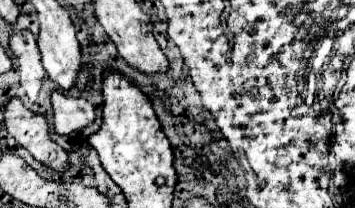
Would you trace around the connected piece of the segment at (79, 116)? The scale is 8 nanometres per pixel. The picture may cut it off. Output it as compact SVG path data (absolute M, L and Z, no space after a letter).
M54 90L50 100L54 110L54 130L58 134L70 134L94 120L94 106L84 98L64 96L62 92Z

